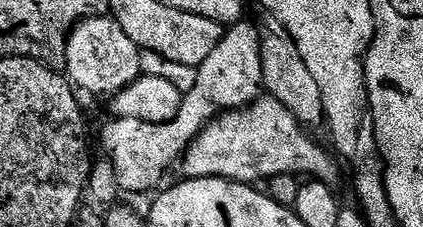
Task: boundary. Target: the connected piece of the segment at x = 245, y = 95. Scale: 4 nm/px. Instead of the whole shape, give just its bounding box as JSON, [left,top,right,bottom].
[105,21,265,191]

